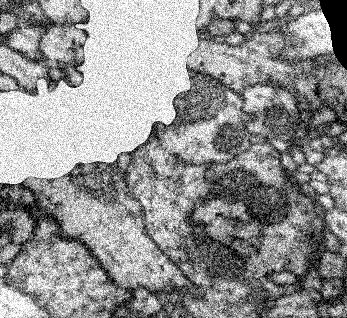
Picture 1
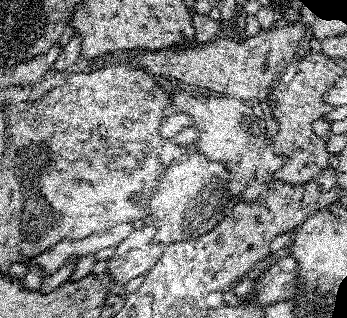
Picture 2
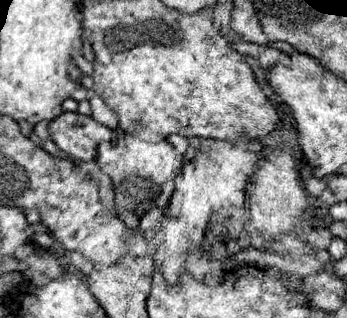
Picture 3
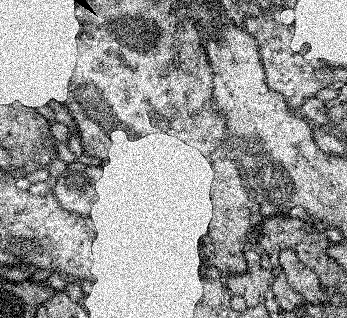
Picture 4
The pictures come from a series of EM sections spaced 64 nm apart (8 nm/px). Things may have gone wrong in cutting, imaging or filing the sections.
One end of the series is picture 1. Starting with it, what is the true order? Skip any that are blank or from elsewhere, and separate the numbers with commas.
1, 4, 2, 3

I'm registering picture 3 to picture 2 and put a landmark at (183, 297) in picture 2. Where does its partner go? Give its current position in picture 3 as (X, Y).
(28, 176)

